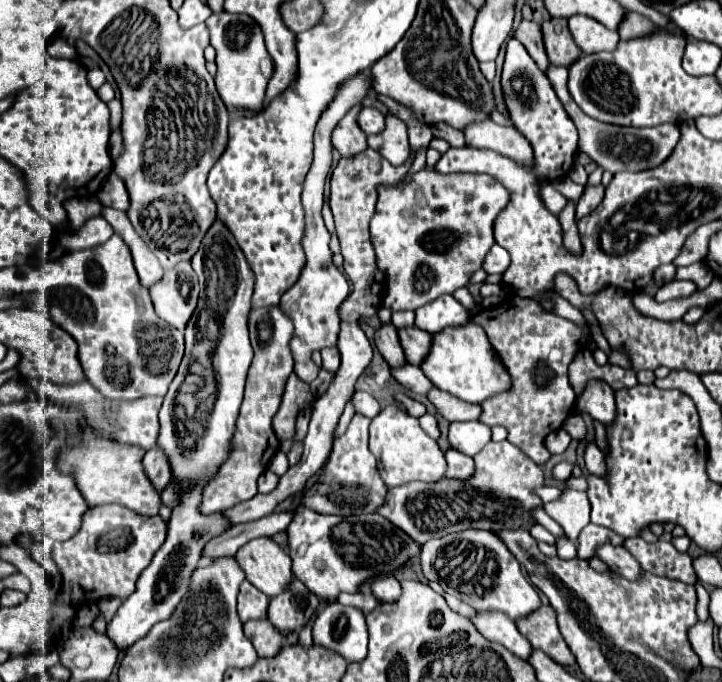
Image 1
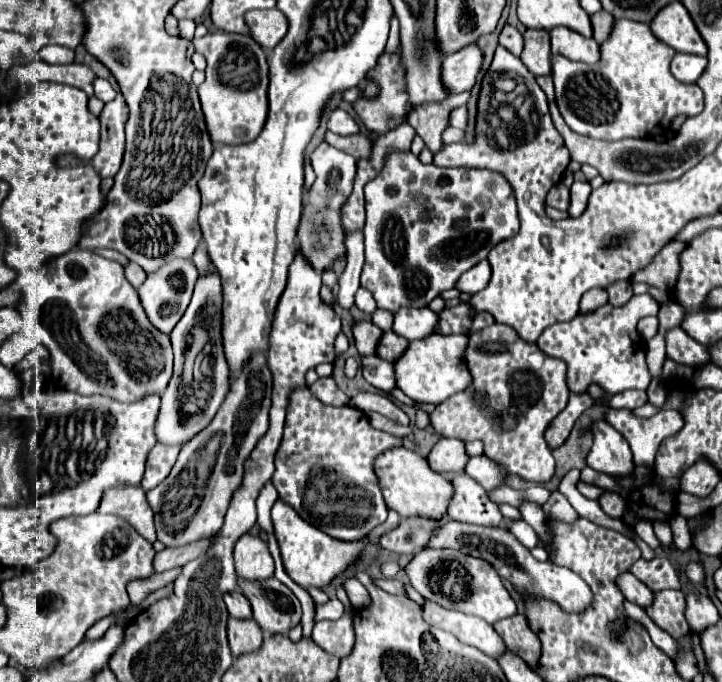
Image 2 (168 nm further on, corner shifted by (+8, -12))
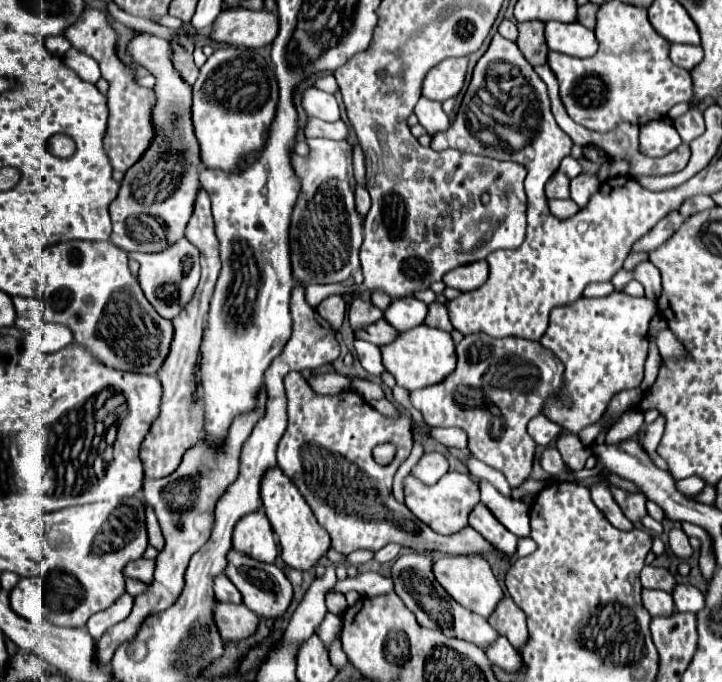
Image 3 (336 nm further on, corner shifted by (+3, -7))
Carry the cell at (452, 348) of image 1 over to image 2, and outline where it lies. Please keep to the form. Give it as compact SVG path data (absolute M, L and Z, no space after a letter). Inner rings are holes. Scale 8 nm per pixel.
M430 334L424 340L412 340L400 360L394 362L394 380L396 386L412 400L440 404L448 396L462 392L468 388L468 368L464 364L464 348L468 338L464 334L458 336L442 336Z

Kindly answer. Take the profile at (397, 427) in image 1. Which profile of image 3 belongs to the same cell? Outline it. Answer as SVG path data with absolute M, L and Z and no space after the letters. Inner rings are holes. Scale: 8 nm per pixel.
M457 471L455 475L443 475L435 485L425 485L419 479L413 479L413 475L407 475L403 481L403 491L405 491L405 505L409 507L409 511L441 535L451 535L461 531L461 527L467 525L469 511L481 499L479 481Z

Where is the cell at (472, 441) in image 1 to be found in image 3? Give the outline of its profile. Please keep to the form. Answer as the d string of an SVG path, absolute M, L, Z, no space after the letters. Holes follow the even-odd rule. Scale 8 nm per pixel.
M431 451L431 453L425 453L419 463L411 469L415 477L419 477L423 483L437 483L449 469L449 463L445 459L443 453L437 453L437 451Z

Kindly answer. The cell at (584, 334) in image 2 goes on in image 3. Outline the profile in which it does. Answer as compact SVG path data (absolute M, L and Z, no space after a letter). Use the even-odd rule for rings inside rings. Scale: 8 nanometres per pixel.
M613 291L607 297L601 299L577 299L577 303L565 305L565 307L555 307L551 311L549 327L545 335L541 337L541 345L551 349L565 365L565 387L561 395L553 401L549 401L543 409L543 413L559 423L565 431L579 433L581 429L597 423L609 403L609 399L625 389L637 389L643 381L643 365L647 357L647 329L651 317L657 313L657 301L647 299L647 297L631 297L625 293Z

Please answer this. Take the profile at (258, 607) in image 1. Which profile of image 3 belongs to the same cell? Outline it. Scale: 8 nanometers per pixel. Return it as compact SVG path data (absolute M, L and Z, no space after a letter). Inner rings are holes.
M227 575L215 577L215 597L217 597L217 601L225 601L225 603L235 603L235 605L243 603L241 593L237 591L237 587L233 587L233 583Z

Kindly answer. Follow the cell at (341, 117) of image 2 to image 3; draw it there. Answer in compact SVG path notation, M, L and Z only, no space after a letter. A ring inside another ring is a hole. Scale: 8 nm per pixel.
M311 87L303 93L303 107L309 117L317 117L323 121L339 121L339 103L335 95L325 93L317 87Z

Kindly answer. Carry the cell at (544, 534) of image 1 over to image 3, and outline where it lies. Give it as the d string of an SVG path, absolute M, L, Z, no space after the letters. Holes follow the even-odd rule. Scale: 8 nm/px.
M481 481L481 501L517 537L529 537L529 507L523 501L503 497L491 483Z

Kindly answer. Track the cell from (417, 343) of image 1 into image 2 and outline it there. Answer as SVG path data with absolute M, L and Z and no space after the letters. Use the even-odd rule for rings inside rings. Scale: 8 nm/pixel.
M384 332L382 338L378 340L376 356L382 360L388 360L388 362L396 362L406 348L408 348L408 340L396 336L394 332Z

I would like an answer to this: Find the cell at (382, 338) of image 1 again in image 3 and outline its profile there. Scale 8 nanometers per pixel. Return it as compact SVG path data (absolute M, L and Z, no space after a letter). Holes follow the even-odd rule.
M351 299L351 305L349 305L349 323L351 323L351 329L365 329L369 325L373 325L375 321L383 319L383 311L379 311L373 303L367 303L363 299Z

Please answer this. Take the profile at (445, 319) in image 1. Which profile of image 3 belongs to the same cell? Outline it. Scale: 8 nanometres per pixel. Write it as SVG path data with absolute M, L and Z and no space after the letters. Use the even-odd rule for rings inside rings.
M415 297L393 299L389 309L383 313L383 317L397 331L409 331L409 329L425 323L427 305L423 301L419 301L419 299L415 299Z

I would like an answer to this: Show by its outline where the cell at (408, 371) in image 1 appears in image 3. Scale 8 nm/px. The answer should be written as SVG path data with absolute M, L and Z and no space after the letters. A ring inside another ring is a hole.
M357 339L355 341L355 349L357 349L357 355L359 355L359 361L363 365L363 369L375 379L375 377L381 377L381 373L385 371L383 367L383 359L381 359L381 349L373 343L367 343L367 341L361 341Z

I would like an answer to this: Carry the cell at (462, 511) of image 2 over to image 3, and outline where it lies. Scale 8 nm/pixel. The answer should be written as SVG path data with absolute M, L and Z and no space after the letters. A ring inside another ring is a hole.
M477 503L477 507L473 507L473 513L469 513L469 525L473 529L477 529L499 551L507 553L509 559L515 559L513 555L515 555L515 549L517 549L517 537L513 533L509 533L495 519L495 515L489 511L489 507L485 507L483 503Z

